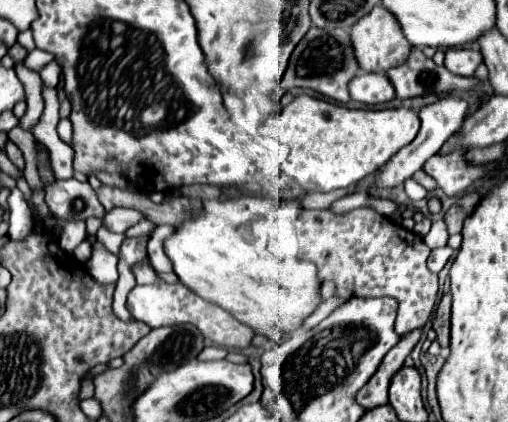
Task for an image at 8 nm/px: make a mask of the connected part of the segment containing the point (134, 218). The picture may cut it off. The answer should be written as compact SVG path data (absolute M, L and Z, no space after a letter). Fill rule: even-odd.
M112 208L110 212L106 212L104 222L106 222L108 230L112 230L116 234L124 234L130 226L138 224L144 218L146 216L134 208Z

